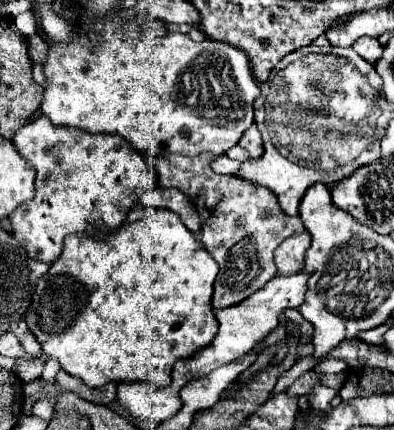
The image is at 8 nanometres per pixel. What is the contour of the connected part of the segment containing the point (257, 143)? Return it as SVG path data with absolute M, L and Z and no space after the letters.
M252 126L252 128L246 130L246 134L240 140L240 146L246 148L252 158L260 158L260 154L264 152L264 148L262 148L262 138L260 138L260 132L258 132L256 126Z

